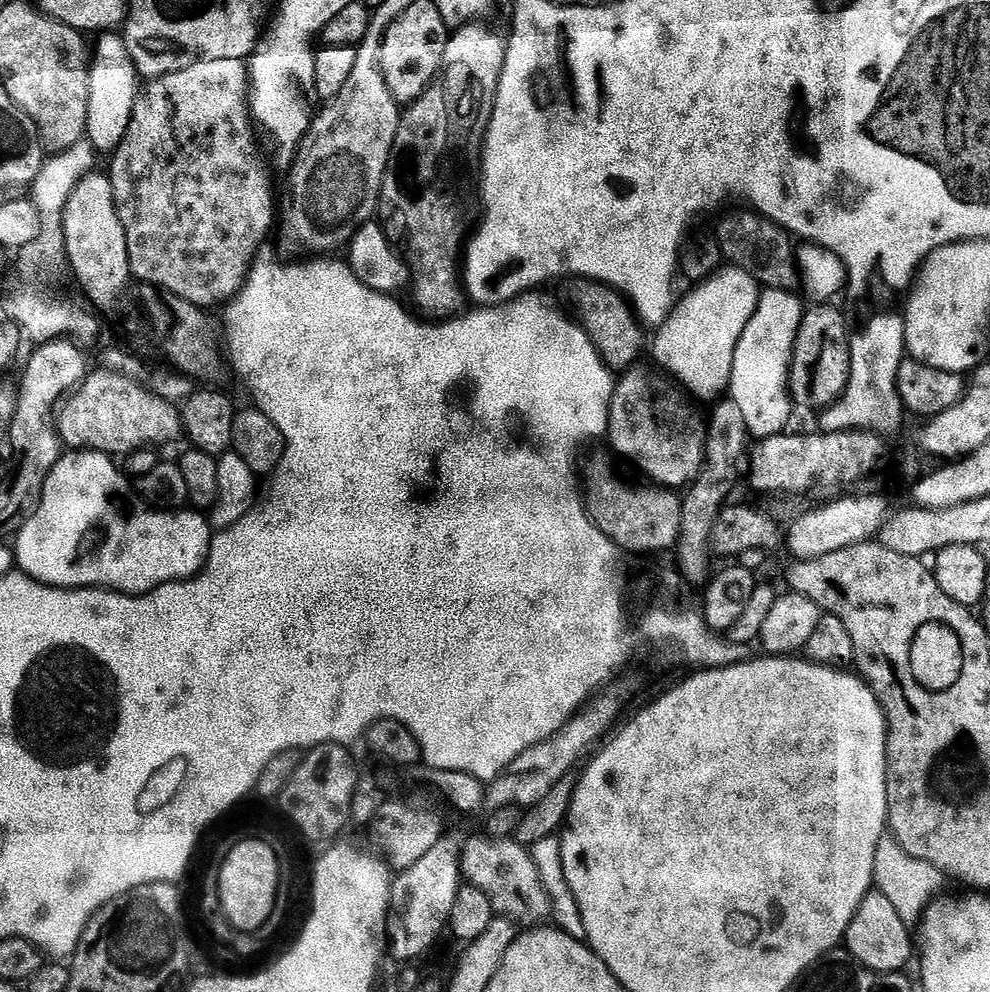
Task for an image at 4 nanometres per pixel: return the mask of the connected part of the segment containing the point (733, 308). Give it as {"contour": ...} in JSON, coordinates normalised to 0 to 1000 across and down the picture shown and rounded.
{"contour":[[[740,268],[728,269],[700,290],[703,290],[700,294],[680,305],[679,316],[662,332],[663,340],[660,343],[658,340],[657,351],[659,347],[662,366],[692,395],[704,404],[719,405],[736,390],[741,353],[768,303],[770,291],[754,272]]]}

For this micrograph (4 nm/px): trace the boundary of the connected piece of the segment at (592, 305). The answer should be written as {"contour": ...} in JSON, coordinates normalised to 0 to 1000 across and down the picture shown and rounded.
{"contour":[[[590,284],[585,287],[587,290],[582,294],[582,315],[584,320],[584,326],[591,335],[594,336],[596,342],[598,342],[598,348],[606,354],[606,360],[610,362],[610,366],[614,368],[615,372],[633,373],[643,366],[642,363],[646,359],[646,350],[652,350],[653,339],[648,334],[647,328],[644,326],[644,320],[641,315],[638,314],[633,302],[630,301],[625,295],[619,293],[618,290],[611,289],[610,286],[603,286],[601,284]]]}

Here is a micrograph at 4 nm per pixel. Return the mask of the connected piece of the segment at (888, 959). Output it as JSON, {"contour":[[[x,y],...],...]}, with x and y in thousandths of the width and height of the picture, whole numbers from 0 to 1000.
{"contour":[[[882,897],[875,901],[875,905],[871,905],[871,913],[867,913],[851,952],[873,976],[884,980],[912,981],[913,975],[921,968],[921,944],[917,940],[920,940],[918,931],[911,929],[899,905]]]}

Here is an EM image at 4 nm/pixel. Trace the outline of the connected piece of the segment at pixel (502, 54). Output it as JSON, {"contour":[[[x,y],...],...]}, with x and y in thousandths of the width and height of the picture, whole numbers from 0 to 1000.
{"contour":[[[474,22],[454,35],[451,50],[446,54],[444,74],[421,101],[407,110],[392,170],[384,189],[383,225],[393,243],[401,247],[408,246],[407,253],[415,270],[414,291],[420,297],[421,308],[426,314],[433,315],[428,317],[436,321],[456,321],[471,306],[470,295],[463,283],[462,266],[471,242],[469,210],[465,207],[465,193],[469,190],[468,169],[473,165],[477,148],[486,144],[493,131],[497,105],[501,101],[501,88],[511,63],[513,45],[510,37],[496,32],[491,25],[485,23],[489,22]]]}

